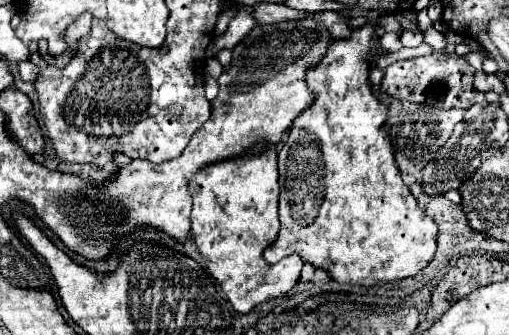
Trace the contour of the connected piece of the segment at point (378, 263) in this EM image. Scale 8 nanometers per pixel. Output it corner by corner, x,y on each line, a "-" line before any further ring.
371,25
355,29
349,39
329,43
329,51
321,63
309,69
309,87
317,99
293,121
287,139
277,151
281,231
275,243
263,253
269,265
281,261
285,255
297,253
303,263
327,271
331,279
365,289
417,275
431,263
437,249
437,223
419,209
409,187
403,183
395,165
391,139
383,131
387,105
371,93
367,83
373,35
375,29

